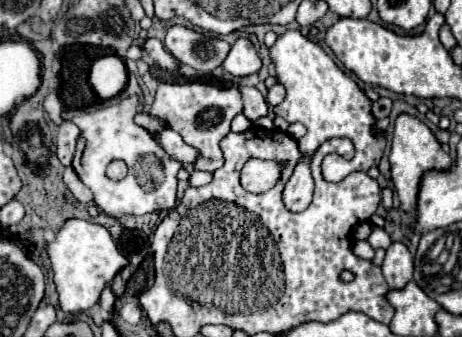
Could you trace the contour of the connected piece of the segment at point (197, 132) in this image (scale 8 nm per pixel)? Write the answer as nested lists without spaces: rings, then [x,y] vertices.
[[[199,80],[183,84],[162,82],[156,90],[150,114],[164,120],[172,130],[176,130],[184,138],[186,144],[200,150],[196,170],[216,172],[224,164],[224,156],[218,144],[230,132],[232,118],[236,114],[242,114],[242,94],[236,86],[216,88]]]

